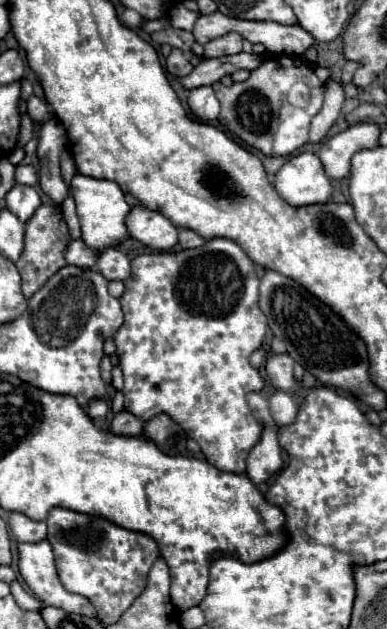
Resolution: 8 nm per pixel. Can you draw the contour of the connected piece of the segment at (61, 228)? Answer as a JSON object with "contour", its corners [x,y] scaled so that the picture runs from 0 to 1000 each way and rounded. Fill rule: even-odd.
{"contour":[[[103,328],[83,347],[67,353],[67,378],[62,378],[62,401],[52,407],[52,413],[41,417],[41,426],[52,429],[57,439],[57,467],[62,474],[78,474],[93,461],[103,461],[114,455],[114,448],[124,448],[124,442],[134,442],[134,436],[145,436],[160,423],[171,423],[165,413],[165,397],[181,385],[181,372],[176,372],[176,359],[171,350],[160,343],[160,334],[145,328]]]}

